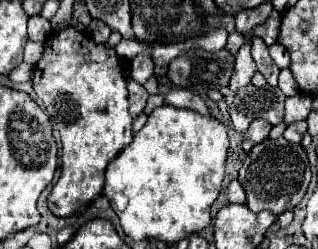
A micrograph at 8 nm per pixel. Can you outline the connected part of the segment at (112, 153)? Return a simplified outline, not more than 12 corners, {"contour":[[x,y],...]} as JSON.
{"contour":[[70,25],[32,83],[62,139],[48,195],[68,217],[132,143],[114,47]]}

